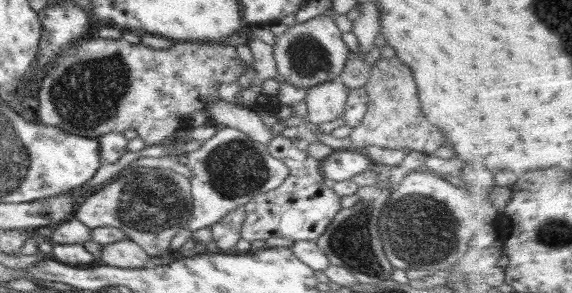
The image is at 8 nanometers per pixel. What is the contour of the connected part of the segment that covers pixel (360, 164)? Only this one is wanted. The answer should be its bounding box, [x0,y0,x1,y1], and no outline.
[320,150,373,181]

